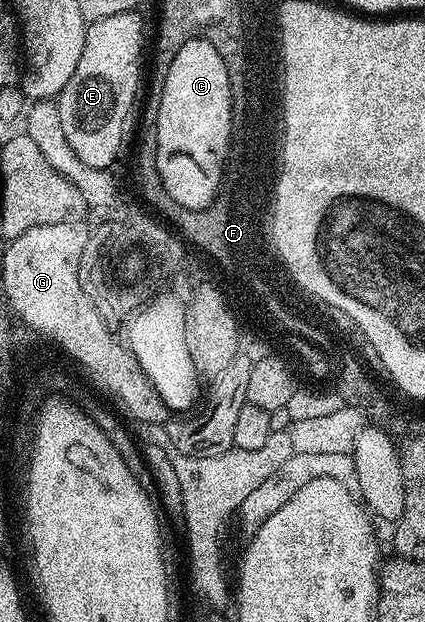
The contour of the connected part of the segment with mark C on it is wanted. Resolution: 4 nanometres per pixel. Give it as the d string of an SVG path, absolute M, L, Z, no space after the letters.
M204 39L190 40L178 50L178 54L174 55L174 60L170 62L168 73L165 78L165 85L162 88L161 106L154 112L156 125L154 131L157 136L157 170L162 178L162 186L165 192L174 198L174 202L180 206L188 207L190 210L201 211L203 208L209 207L216 200L219 190L219 182L223 174L223 164L228 160L228 147L231 142L231 116L232 116L232 96L230 78L227 76L226 65L222 60L218 51L210 42Z

